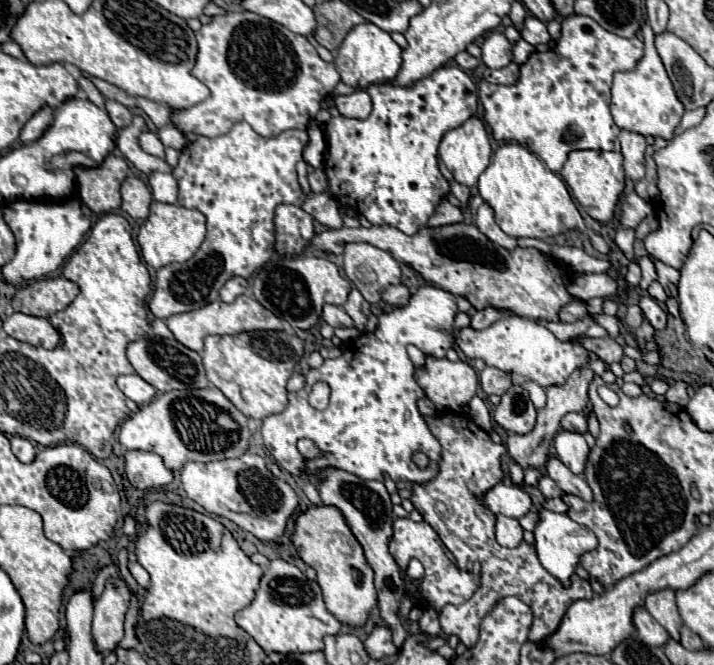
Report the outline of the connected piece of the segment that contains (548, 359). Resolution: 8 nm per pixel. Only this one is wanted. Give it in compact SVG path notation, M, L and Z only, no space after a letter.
M504 316L502 320L498 320L498 324L492 324L490 328L484 330L474 330L466 326L460 332L456 332L454 342L470 360L482 358L486 366L500 368L512 376L528 378L540 386L564 384L576 368L588 362L588 358L596 358L592 352L586 352L582 346L572 342L562 342L544 326L522 316Z

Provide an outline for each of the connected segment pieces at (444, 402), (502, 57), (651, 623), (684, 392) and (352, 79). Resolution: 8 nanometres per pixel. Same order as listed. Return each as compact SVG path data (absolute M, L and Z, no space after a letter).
M426 356L426 364L422 368L414 370L414 378L418 386L424 390L424 394L432 400L432 404L442 412L442 410L458 410L462 404L468 404L470 398L476 394L478 388L478 376L474 368L462 360L450 362L448 358L436 358L436 356Z
M490 32L480 48L482 60L488 68L504 68L512 62L512 44L500 32Z
M636 608L634 610L634 616L632 616L632 622L634 622L634 628L636 628L636 634L642 642L650 644L650 646L664 646L666 640L668 640L668 632L648 614L646 608Z
M684 380L674 382L674 384L668 388L668 392L666 392L666 400L670 400L670 402L678 402L678 404L686 406L686 404L690 402L688 386L690 386L690 384L688 384L688 382L684 382Z
M364 22L354 26L344 38L338 56L334 58L334 66L342 76L342 82L352 88L368 88L370 84L392 80L402 68L402 48L390 38L388 32L378 28L372 22Z

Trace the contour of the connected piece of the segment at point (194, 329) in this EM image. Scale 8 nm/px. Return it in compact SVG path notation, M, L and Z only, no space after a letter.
M246 294L238 296L232 304L216 300L194 312L170 316L166 324L174 332L178 342L182 342L184 346L196 352L204 350L204 336L208 334L242 334L242 332L256 332L256 330L282 330L282 320L274 316L270 310L266 310L254 296L246 296Z

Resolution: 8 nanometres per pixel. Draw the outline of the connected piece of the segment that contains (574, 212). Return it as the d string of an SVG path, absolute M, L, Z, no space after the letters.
M502 144L478 180L482 200L494 210L496 224L514 238L548 240L568 230L584 230L584 220L564 184L522 144Z

